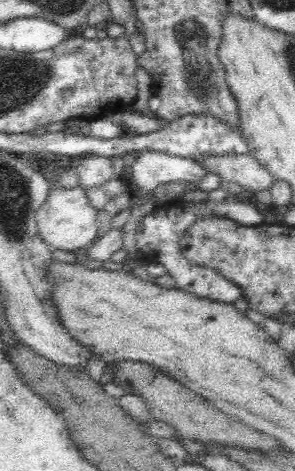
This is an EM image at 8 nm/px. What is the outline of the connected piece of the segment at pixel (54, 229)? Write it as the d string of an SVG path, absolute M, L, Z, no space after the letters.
M50 186L45 203L36 213L39 235L52 249L75 252L87 248L97 235L97 212L81 186L74 188Z

